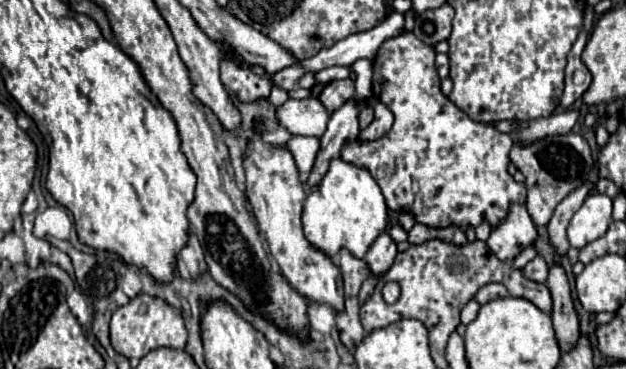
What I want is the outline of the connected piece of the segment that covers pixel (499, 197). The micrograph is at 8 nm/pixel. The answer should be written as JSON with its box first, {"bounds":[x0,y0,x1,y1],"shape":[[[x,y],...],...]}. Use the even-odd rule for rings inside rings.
{"bounds":[341,31,525,231],"shape":[[[403,31],[401,35],[387,39],[373,61],[373,89],[375,95],[397,97],[397,103],[383,103],[392,111],[394,123],[391,131],[375,141],[353,139],[341,149],[343,161],[359,167],[367,167],[381,187],[387,207],[401,213],[409,211],[417,223],[431,227],[457,225],[465,231],[467,225],[477,227],[481,221],[489,221],[493,227],[499,225],[511,203],[525,203],[525,185],[517,183],[509,171],[511,135],[497,131],[491,125],[475,123],[459,107],[455,107],[439,89],[439,75],[435,69],[435,49],[421,43],[413,33]]]}

